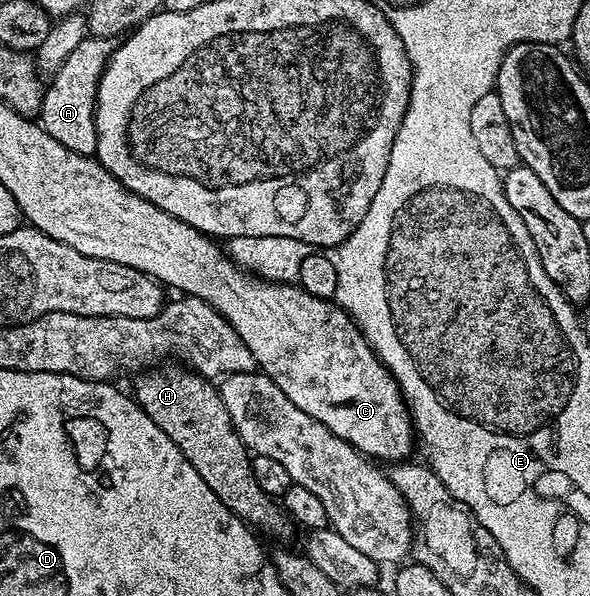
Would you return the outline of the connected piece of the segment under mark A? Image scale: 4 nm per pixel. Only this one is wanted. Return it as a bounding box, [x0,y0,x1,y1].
[37,36,116,156]

